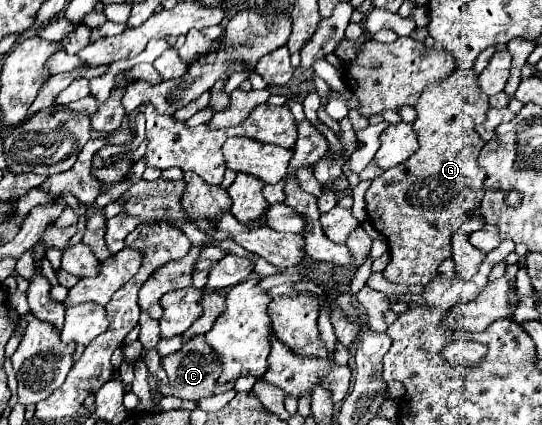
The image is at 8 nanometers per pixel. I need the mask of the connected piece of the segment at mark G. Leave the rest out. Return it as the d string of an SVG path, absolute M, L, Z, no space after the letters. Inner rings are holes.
M453 69L449 77L441 79L441 83L433 83L433 87L421 93L421 99L415 105L417 119L413 121L413 129L419 141L419 149L405 163L387 169L381 177L371 181L371 187L365 193L367 217L375 231L387 241L391 261L383 271L383 277L391 283L403 285L425 285L429 279L437 275L437 267L443 259L451 257L451 235L457 229L475 231L485 225L485 219L479 213L479 201L483 197L483 179L485 171L477 165L477 155L483 147L483 139L473 129L477 123L485 119L485 111L489 107L489 97L481 93L475 85L477 75L465 69Z

